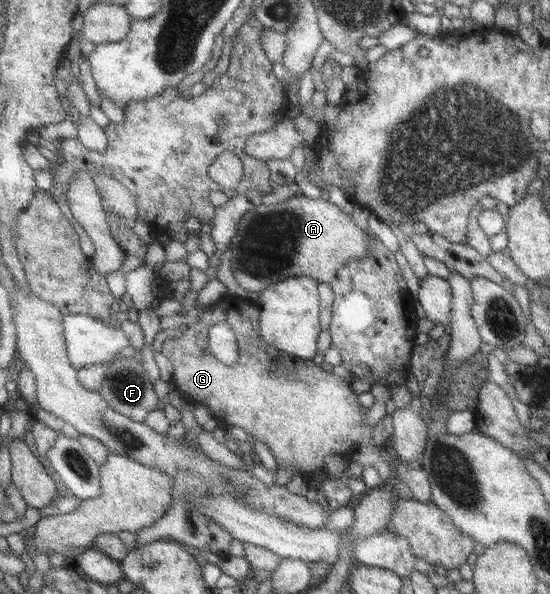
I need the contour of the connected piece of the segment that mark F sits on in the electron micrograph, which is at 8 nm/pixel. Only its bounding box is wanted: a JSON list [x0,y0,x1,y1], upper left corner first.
[100,356,161,423]

